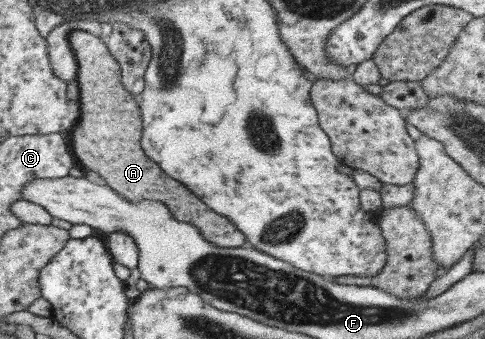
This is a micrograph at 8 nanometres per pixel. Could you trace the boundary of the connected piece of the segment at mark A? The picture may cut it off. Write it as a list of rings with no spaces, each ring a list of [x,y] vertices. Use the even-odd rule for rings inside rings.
[[[84,30],[74,31],[70,42],[79,64],[78,82],[82,120],[70,131],[71,144],[78,162],[91,171],[97,172],[106,184],[118,191],[132,203],[156,200],[168,205],[172,215],[180,221],[192,224],[200,231],[206,241],[222,248],[238,248],[248,241],[230,218],[210,209],[196,194],[192,194],[182,182],[164,174],[164,170],[152,162],[142,150],[142,112],[138,102],[122,80],[121,63],[113,55],[109,44],[98,36]],[[120,112],[120,114],[112,114]]]

